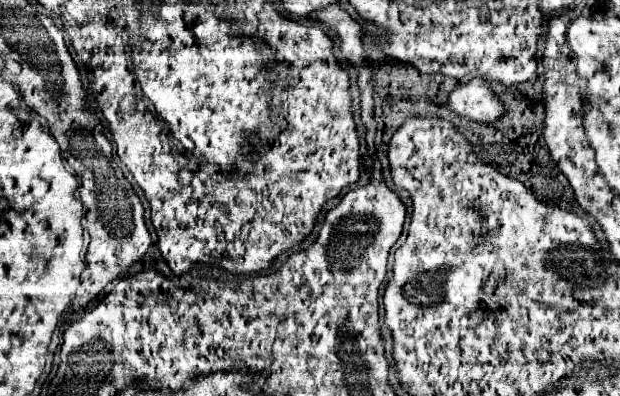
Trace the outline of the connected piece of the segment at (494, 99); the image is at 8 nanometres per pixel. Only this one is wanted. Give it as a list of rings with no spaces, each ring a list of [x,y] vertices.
[[[480,77],[472,79],[468,85],[454,89],[450,95],[450,107],[462,117],[482,123],[494,123],[506,115],[502,97],[492,91],[490,85]]]

